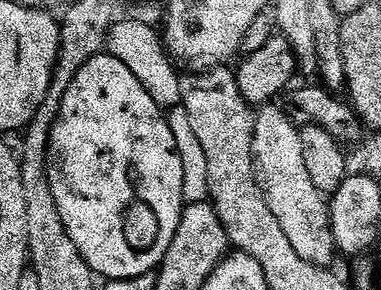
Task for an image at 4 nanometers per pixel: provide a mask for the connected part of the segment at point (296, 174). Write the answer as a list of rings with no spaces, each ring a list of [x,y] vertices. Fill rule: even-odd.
[[[262,108],[254,123],[253,168],[257,171],[257,181],[265,194],[267,207],[283,227],[296,254],[307,263],[329,269],[333,256],[339,253],[332,233],[330,202],[326,194],[320,193],[315,183],[311,183],[311,174],[303,160],[301,129],[286,115],[284,108],[273,108]]]

